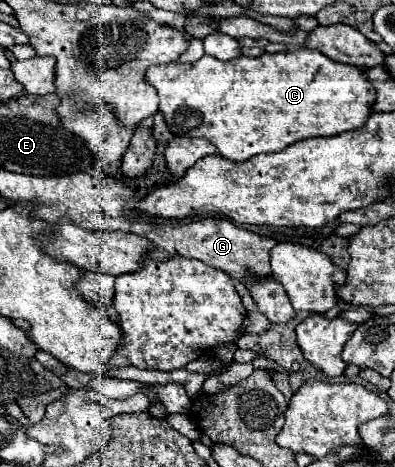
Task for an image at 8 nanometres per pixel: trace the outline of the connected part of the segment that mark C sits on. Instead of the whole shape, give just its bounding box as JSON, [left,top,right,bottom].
[146,47,374,163]

